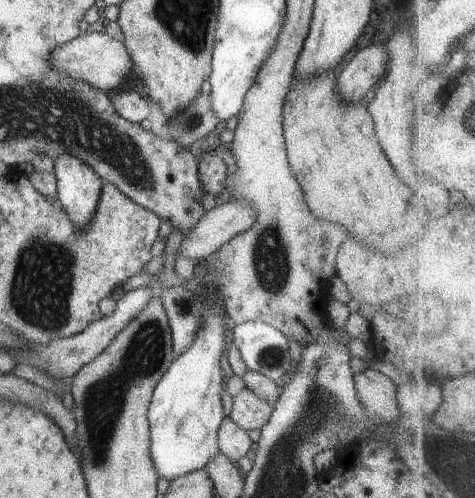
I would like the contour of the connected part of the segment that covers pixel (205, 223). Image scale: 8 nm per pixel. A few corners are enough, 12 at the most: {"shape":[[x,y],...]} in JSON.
{"shape":[[230,199],[203,213],[183,236],[175,259],[205,259],[234,234],[256,212]]}

